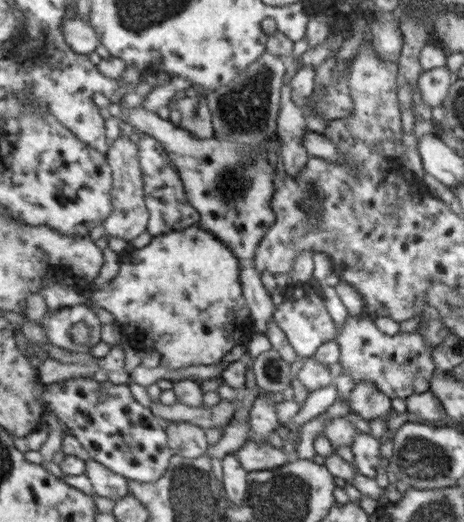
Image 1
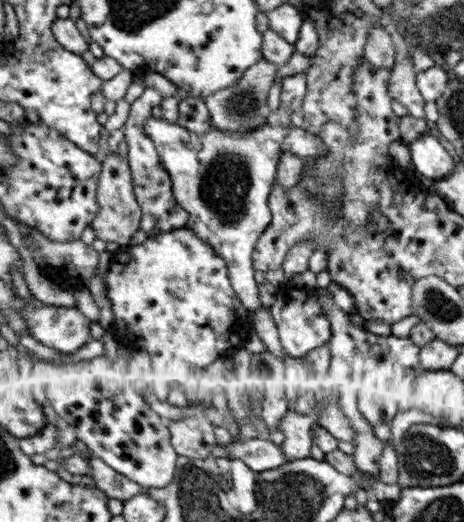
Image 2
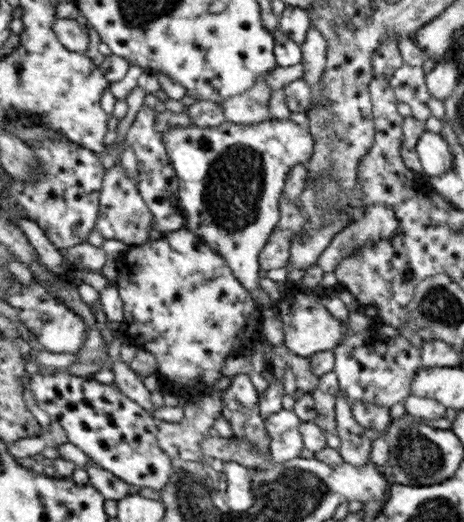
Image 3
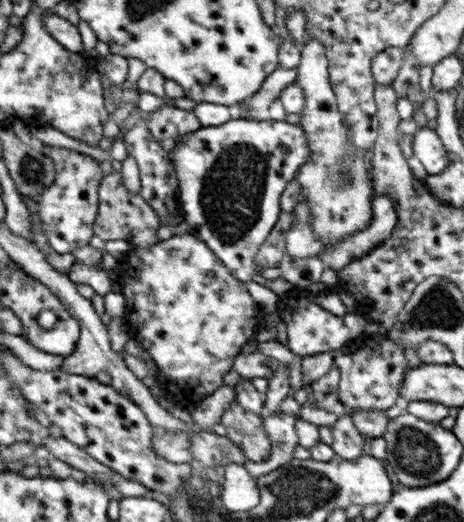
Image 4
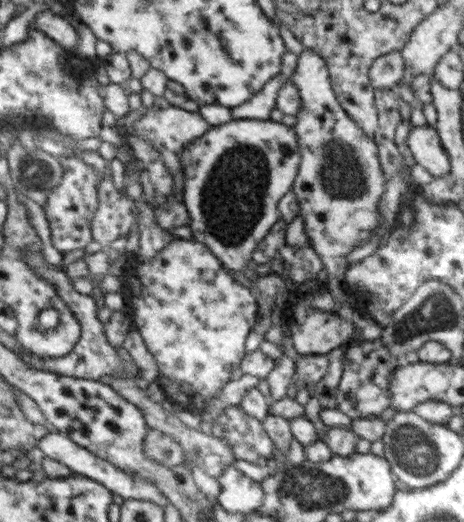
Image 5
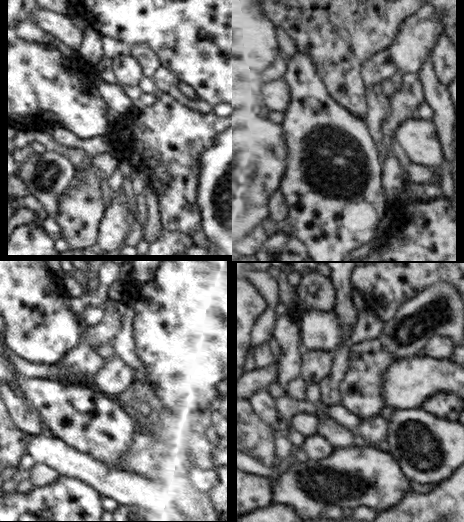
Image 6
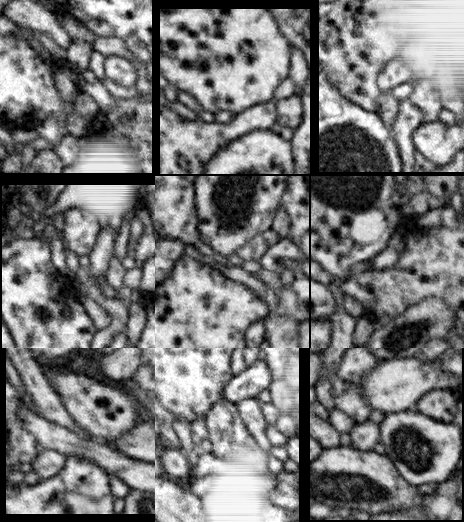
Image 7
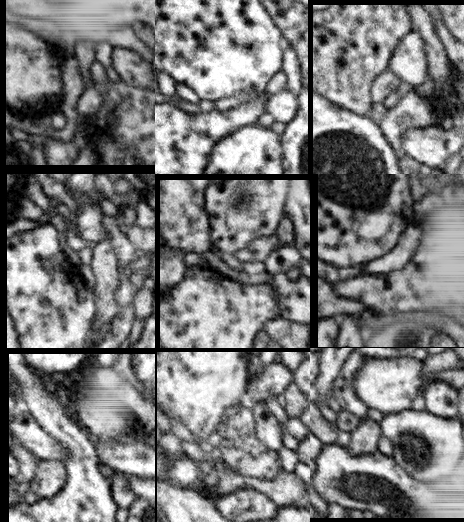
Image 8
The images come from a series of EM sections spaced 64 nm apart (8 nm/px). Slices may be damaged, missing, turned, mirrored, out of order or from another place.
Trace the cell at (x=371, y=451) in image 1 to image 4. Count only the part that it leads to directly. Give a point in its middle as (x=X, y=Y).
(x=348, y=441)

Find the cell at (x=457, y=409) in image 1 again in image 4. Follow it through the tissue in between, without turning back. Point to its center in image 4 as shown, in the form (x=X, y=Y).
(x=449, y=384)

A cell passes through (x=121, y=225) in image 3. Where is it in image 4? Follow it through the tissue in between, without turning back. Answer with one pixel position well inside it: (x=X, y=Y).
(x=122, y=215)

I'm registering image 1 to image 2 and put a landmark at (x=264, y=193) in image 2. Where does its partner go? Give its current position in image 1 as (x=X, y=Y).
(x=271, y=193)

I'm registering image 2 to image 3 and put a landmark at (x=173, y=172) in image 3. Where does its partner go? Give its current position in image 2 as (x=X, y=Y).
(x=166, y=172)

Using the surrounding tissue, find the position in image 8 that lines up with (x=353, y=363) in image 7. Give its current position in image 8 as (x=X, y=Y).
(x=356, y=361)

